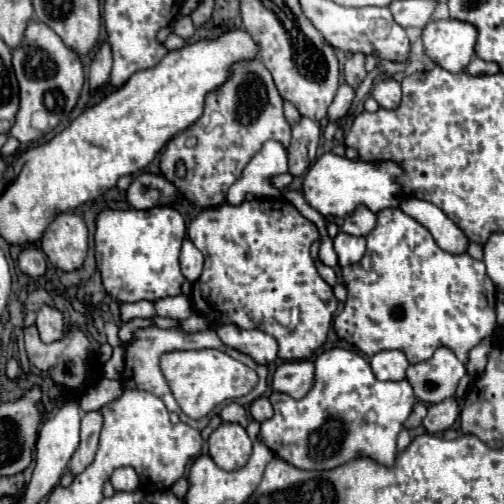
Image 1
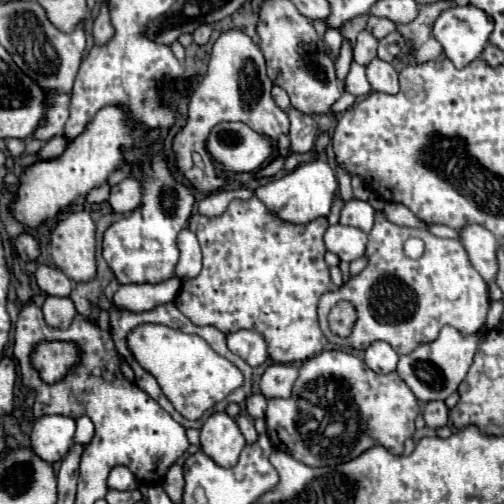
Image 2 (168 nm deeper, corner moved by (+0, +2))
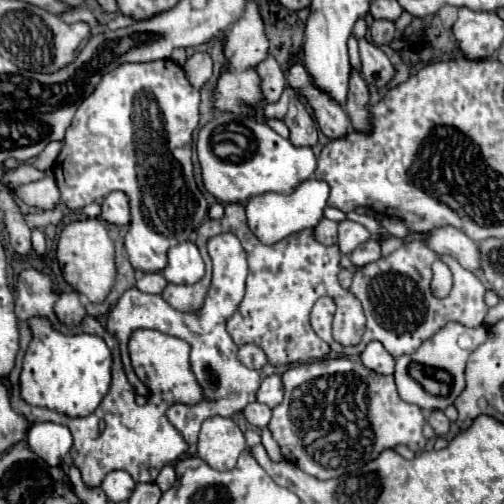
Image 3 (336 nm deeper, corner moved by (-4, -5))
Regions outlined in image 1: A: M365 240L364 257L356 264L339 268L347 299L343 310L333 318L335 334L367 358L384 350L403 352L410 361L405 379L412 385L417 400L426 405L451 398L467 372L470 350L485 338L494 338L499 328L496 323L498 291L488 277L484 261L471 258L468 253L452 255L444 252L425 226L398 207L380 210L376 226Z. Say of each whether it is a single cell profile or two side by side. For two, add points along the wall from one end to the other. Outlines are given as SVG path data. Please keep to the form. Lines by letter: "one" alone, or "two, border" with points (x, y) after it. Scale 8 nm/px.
A: two, border (410, 364), (423, 361), (440, 346), (446, 346), (465, 365)

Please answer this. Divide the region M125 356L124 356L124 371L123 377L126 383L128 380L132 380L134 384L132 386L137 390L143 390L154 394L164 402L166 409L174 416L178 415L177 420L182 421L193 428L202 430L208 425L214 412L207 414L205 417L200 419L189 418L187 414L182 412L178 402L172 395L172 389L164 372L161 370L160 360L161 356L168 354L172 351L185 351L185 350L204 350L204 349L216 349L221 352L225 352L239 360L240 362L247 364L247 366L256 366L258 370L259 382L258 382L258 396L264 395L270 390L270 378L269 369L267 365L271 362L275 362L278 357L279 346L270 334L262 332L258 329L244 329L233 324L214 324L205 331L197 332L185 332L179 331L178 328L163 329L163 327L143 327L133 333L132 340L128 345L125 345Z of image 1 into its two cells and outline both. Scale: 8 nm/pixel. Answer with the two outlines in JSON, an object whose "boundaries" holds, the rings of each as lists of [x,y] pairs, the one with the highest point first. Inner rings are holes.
{"boundaries":[[[[214,324],[213,329],[222,343],[251,357],[259,364],[268,365],[278,357],[279,346],[270,334],[258,329],[244,329],[233,324]]],[[[213,326],[208,330],[197,332],[179,331],[178,328],[163,329],[163,327],[143,327],[133,333],[132,340],[130,340],[130,343],[124,347],[126,354],[124,356],[123,377],[125,382],[128,383],[128,380],[132,380],[132,382],[134,382],[132,386],[135,389],[154,394],[154,396],[157,396],[160,400],[162,400],[162,402],[164,402],[166,409],[168,409],[172,415],[178,415],[178,417],[176,417],[177,420],[189,424],[190,426],[193,426],[193,428],[197,428],[200,431],[208,425],[208,422],[210,422],[214,412],[211,412],[200,419],[189,418],[187,414],[182,412],[180,406],[178,406],[178,402],[176,402],[174,396],[172,395],[172,389],[170,389],[170,385],[168,384],[168,381],[166,381],[166,377],[164,377],[164,372],[161,370],[160,360],[161,356],[164,354],[168,354],[172,351],[185,350],[220,350],[221,352],[225,352],[225,354],[232,356],[232,358],[247,364],[247,366],[256,366],[259,376],[259,382],[257,385],[258,396],[262,397],[262,395],[270,390],[269,369],[267,368],[267,365],[259,364],[254,361],[253,358],[248,357],[246,354],[243,354],[238,350],[235,350],[235,348],[225,346],[219,336],[216,335],[216,331],[213,329]]]]}

